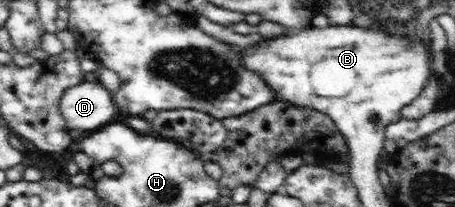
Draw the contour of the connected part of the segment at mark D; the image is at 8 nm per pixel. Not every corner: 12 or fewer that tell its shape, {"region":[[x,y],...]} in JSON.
{"region":[[100,83],[66,90],[59,112],[71,131],[93,131],[115,115]]}

